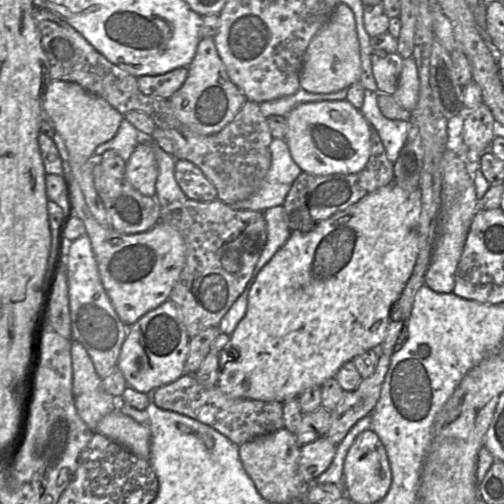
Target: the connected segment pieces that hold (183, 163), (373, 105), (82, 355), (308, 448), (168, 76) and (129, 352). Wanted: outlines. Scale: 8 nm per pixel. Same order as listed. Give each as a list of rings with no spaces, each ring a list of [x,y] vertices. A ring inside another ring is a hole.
[[[178,159],[175,162],[175,179],[186,197],[200,202],[217,199],[217,189],[191,161]]]
[[[365,89],[363,105],[360,112],[379,134],[387,158],[394,163],[407,139],[411,128],[409,121],[390,120],[381,113],[377,104],[378,91]]]
[[[72,340],[71,358],[73,369],[73,396],[79,417],[96,432],[98,422],[123,404],[121,397],[107,393],[94,364],[83,345]]]
[[[322,436],[300,447],[298,473],[304,483],[310,483],[330,466],[337,445]]]
[[[188,67],[176,68],[157,76],[141,76],[138,86],[148,96],[169,99],[184,84],[188,75]]]
[[[168,299],[127,326],[117,366],[124,374],[128,386],[143,393],[154,392],[156,388],[169,384],[186,373],[189,341],[180,313],[175,303]]]

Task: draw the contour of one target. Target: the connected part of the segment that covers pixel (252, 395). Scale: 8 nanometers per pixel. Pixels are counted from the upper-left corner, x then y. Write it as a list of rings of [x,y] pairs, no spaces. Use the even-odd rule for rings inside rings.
[[[393,182],[366,195],[347,209],[337,212],[321,221],[309,232],[292,231],[287,241],[278,249],[268,263],[260,270],[248,294],[245,316],[240,320],[230,336],[233,359],[221,367],[219,354],[219,378],[217,387],[227,396],[261,401],[284,402],[298,398],[299,394],[312,386],[322,386],[329,378],[335,378],[340,367],[352,361],[356,356],[370,349],[378,349],[387,336],[389,316],[392,306],[400,298],[403,289],[413,271],[418,251],[418,223],[421,214],[421,191],[406,191]]]

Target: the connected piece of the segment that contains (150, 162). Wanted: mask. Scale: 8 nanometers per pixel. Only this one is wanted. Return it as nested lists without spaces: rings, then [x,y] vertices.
[[[139,143],[126,162],[124,177],[141,194],[155,197],[158,164],[148,143]]]

